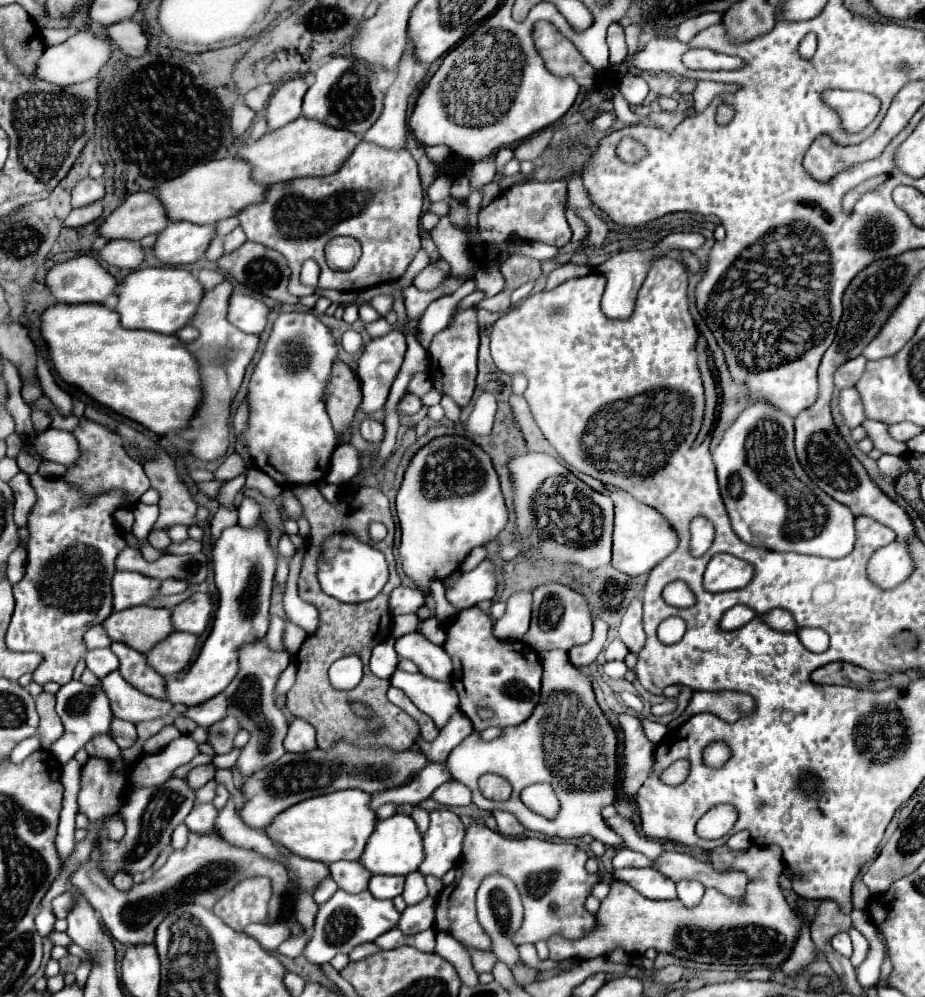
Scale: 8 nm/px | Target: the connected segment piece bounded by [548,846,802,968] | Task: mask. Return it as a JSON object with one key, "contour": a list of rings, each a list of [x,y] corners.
{"contour":[[[752,846],[746,850],[746,876],[748,876],[748,886],[746,894],[740,898],[732,898],[722,894],[716,888],[706,888],[704,898],[700,900],[698,906],[684,906],[680,900],[650,900],[632,890],[622,880],[612,880],[610,894],[602,900],[600,910],[596,912],[596,926],[584,934],[578,940],[568,940],[558,934],[548,938],[548,950],[550,950],[550,960],[568,960],[568,958],[596,958],[612,950],[614,946],[622,946],[628,954],[644,954],[648,948],[654,948],[658,954],[666,952],[672,954],[680,960],[692,960],[692,962],[704,962],[704,964],[728,964],[728,966],[770,966],[770,968],[780,968],[792,954],[794,942],[798,938],[802,920],[792,912],[792,908],[786,904],[780,888],[778,888],[778,876],[784,870],[784,860],[780,854],[778,846]]]}

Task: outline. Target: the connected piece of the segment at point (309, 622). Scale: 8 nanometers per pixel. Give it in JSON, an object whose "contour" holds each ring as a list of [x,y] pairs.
{"contour":[[[300,546],[298,554],[294,554],[294,558],[290,560],[290,576],[288,576],[286,592],[284,592],[284,610],[286,610],[288,622],[300,626],[302,630],[306,630],[310,634],[310,630],[318,626],[318,612],[308,602],[298,598],[296,582],[298,582],[298,574],[300,574],[300,566],[302,566],[302,556],[304,556],[304,550]]]}

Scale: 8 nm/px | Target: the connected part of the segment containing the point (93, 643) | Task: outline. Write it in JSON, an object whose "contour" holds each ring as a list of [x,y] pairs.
{"contour":[[[94,626],[90,628],[86,634],[84,634],[84,644],[86,644],[86,650],[94,650],[94,648],[106,648],[110,646],[110,638],[104,634],[102,626]]]}

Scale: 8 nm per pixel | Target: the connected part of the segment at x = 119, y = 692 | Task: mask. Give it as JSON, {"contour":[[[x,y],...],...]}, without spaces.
{"contour":[[[118,672],[108,674],[108,678],[102,680],[102,688],[110,698],[114,716],[132,724],[164,718],[172,708],[172,704],[166,700],[156,700],[134,690]]]}

